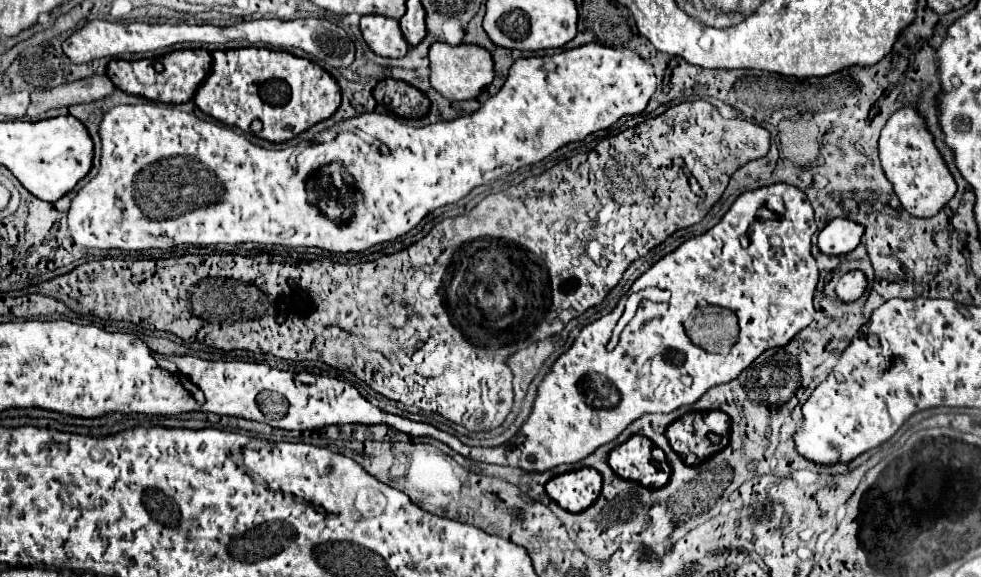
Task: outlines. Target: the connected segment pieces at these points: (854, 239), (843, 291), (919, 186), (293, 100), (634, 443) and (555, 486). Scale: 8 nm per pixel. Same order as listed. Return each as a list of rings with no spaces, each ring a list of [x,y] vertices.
[[[845,218],[831,220],[817,236],[817,246],[827,256],[843,256],[855,250],[861,242],[863,226]]]
[[[859,270],[847,272],[845,276],[841,276],[835,292],[837,292],[837,296],[839,296],[843,302],[853,302],[853,300],[857,300],[857,298],[863,294],[865,284],[867,284],[867,282],[865,282],[863,272],[859,272]]]
[[[905,106],[887,120],[879,136],[879,160],[903,210],[917,218],[935,216],[957,192],[957,184],[935,148],[933,136],[925,128],[925,120],[915,108]]]
[[[269,48],[217,50],[211,52],[211,58],[213,58],[213,66],[209,70],[209,78],[193,94],[195,106],[201,108],[205,114],[213,116],[215,120],[227,126],[237,126],[243,132],[249,132],[249,124],[255,118],[259,118],[263,122],[263,130],[259,136],[269,142],[285,142],[295,138],[303,130],[311,128],[315,122],[333,116],[341,104],[341,92],[335,78],[307,58],[299,58],[289,52],[269,50]]]
[[[631,436],[609,454],[609,466],[627,480],[639,480],[643,486],[661,488],[669,480],[669,464],[657,446],[645,436]]]
[[[579,468],[551,478],[545,488],[561,508],[569,512],[583,512],[601,494],[601,474],[593,468]]]

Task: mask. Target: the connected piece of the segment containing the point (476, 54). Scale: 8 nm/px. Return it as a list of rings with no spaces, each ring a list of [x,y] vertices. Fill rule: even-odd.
[[[433,42],[429,46],[429,70],[431,70],[431,86],[443,94],[451,102],[471,100],[479,96],[493,80],[493,60],[491,54],[477,46],[477,44],[445,44],[445,42]]]

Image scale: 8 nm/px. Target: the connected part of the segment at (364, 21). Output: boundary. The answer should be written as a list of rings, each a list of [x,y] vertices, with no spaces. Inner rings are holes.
[[[367,14],[367,16],[361,16],[359,28],[361,28],[363,40],[377,56],[401,58],[409,50],[409,44],[401,34],[399,22],[393,18]]]

